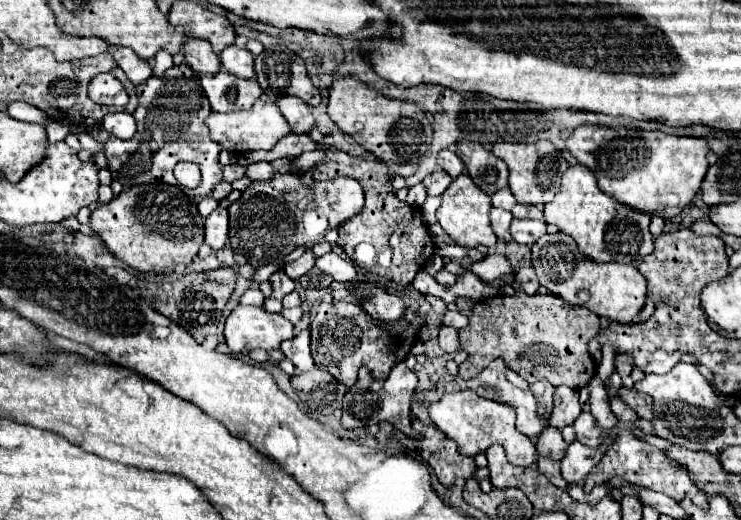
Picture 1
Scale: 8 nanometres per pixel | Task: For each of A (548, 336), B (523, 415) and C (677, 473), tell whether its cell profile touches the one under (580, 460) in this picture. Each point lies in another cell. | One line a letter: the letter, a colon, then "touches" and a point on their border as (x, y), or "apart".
A: apart
B: apart
C: touches (601, 457)

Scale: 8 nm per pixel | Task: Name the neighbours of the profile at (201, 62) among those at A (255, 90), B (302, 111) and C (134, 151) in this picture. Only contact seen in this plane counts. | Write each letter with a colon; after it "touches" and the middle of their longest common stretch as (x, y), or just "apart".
A: touches (211, 74)
B: apart
C: touches (192, 68)

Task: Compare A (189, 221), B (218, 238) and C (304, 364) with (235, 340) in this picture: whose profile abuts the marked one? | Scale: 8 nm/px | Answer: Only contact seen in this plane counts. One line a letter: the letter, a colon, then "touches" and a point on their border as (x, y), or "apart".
A: apart
B: apart
C: touches (286, 339)

